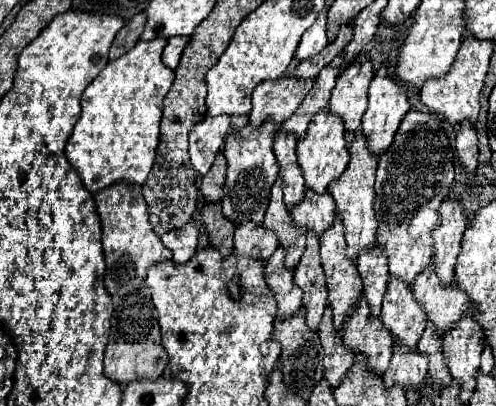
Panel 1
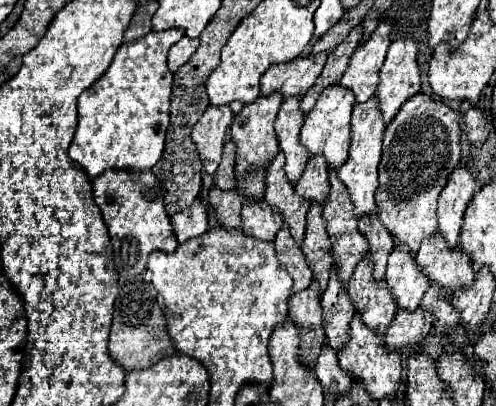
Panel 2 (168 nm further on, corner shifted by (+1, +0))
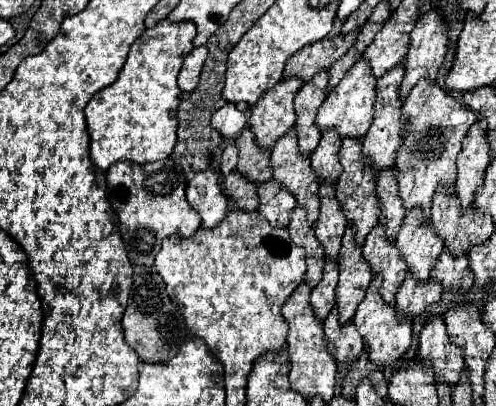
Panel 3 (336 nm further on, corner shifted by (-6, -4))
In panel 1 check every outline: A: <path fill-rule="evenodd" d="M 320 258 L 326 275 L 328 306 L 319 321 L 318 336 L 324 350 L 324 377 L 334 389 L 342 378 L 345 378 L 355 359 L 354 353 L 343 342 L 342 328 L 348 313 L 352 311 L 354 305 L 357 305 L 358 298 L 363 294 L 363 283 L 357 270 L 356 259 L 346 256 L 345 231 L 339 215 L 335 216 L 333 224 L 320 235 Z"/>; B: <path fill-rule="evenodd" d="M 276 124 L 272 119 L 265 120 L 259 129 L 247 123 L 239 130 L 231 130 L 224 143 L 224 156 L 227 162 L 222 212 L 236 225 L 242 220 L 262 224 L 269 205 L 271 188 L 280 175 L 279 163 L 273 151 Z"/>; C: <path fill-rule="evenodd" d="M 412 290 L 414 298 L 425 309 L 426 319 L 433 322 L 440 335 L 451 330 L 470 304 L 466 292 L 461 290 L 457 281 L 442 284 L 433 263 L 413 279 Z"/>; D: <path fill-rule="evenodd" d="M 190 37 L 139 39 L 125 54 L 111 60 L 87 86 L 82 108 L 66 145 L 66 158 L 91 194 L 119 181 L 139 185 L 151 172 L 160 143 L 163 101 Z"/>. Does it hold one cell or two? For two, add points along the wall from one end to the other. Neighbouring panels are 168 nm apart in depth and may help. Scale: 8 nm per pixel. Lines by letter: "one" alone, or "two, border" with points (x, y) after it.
A: two, border (328, 305), (331, 309), (332, 324), (337, 330), (341, 331)
B: one
C: one
D: two, border (168, 39), (162, 50), (161, 60), (174, 70)

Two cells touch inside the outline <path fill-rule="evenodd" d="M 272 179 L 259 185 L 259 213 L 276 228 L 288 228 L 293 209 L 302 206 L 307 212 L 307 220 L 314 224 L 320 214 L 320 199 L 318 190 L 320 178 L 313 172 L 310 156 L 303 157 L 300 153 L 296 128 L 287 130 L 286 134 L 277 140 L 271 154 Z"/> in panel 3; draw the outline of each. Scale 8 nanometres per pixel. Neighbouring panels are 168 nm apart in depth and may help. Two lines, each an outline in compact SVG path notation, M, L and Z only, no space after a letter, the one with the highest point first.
M296 128L287 130L273 146L271 167L272 179L286 186L307 212L308 222L314 224L320 214L320 178L313 172L310 156L300 153Z
M275 179L266 180L258 188L260 205L259 213L276 228L288 228L293 209L297 207L295 196L284 184Z

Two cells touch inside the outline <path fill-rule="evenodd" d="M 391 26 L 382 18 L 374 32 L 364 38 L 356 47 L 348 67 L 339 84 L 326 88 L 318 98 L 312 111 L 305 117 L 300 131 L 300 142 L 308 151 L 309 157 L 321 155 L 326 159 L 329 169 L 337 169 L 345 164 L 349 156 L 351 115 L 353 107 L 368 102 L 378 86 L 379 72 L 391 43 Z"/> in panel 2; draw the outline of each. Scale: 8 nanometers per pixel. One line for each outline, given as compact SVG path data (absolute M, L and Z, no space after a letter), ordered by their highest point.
M382 18L378 26L374 29L374 32L369 37L364 38L362 43L356 47L356 50L352 53L348 67L346 67L346 71L339 80L339 86L350 90L353 96L355 96L355 105L368 102L376 91L380 68L391 43L390 32L391 26Z
M339 84L326 88L318 98L312 111L305 117L304 125L300 131L300 142L308 151L309 157L321 155L326 159L329 169L337 169L345 164L349 156L351 115L353 112L355 96L350 90L342 88Z

